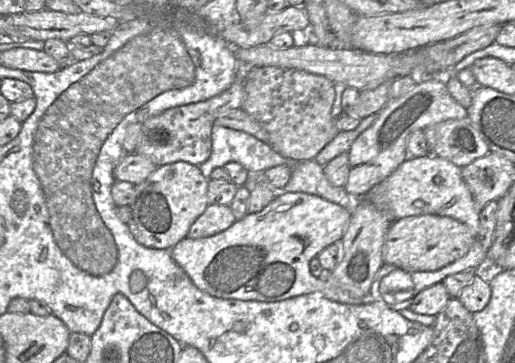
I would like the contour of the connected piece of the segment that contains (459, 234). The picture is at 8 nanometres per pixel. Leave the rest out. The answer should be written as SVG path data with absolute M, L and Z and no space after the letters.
M418 215L394 220L389 227L382 248L384 264L395 265L407 271L436 271L463 257L475 237L471 229L451 217Z

